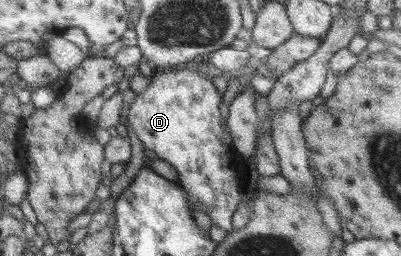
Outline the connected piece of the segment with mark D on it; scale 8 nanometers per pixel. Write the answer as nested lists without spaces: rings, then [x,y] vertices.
[[[223,47],[208,56],[180,68],[156,69],[153,75],[153,82],[145,91],[135,94],[132,103],[129,104],[129,113],[127,120],[129,128],[137,134],[137,138],[141,140],[144,148],[153,150],[157,158],[166,160],[173,166],[179,176],[177,184],[181,190],[185,192],[187,204],[191,211],[194,210],[195,203],[199,203],[200,207],[207,210],[207,216],[212,220],[212,224],[221,228],[228,233],[233,231],[231,218],[238,209],[240,204],[240,192],[245,192],[253,183],[249,183],[247,157],[239,154],[235,148],[229,148],[222,143],[224,137],[224,128],[222,125],[223,116],[219,113],[219,104],[222,101],[222,94],[213,85],[211,79],[199,75],[197,68],[203,63],[211,63],[219,68],[221,62],[255,62],[253,57],[246,50],[237,50],[232,47]]]

